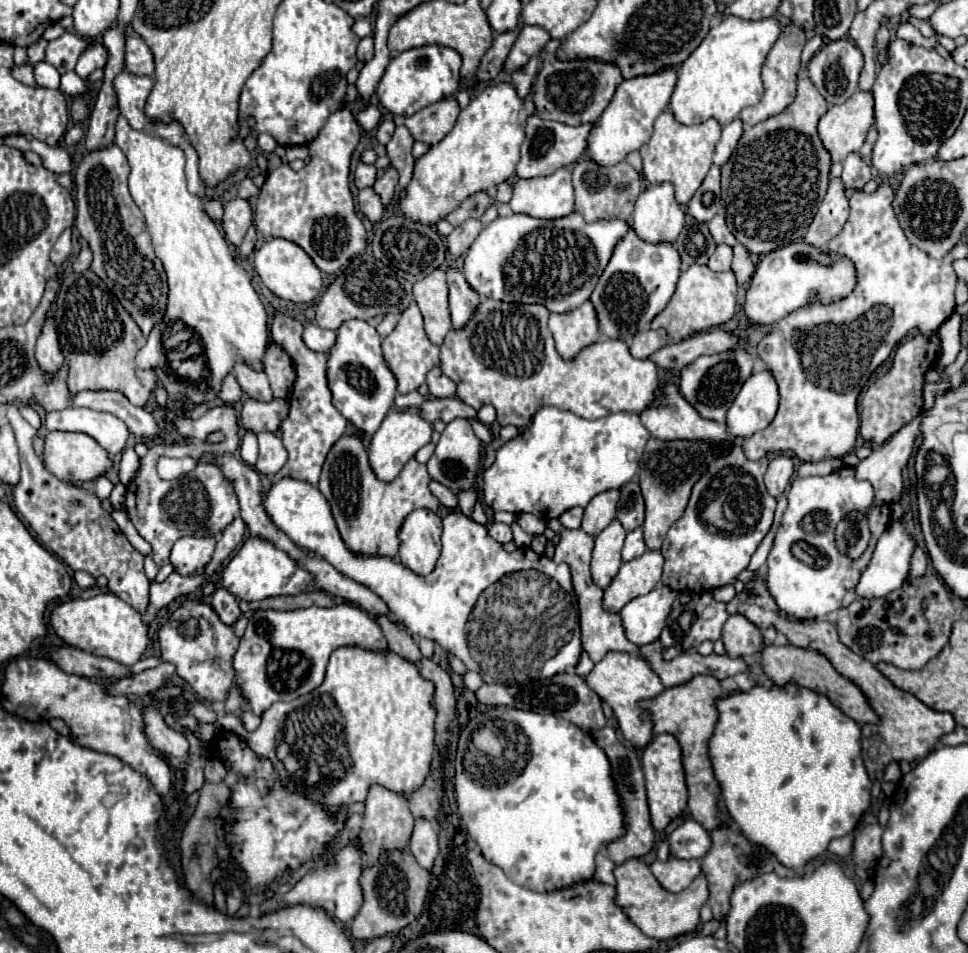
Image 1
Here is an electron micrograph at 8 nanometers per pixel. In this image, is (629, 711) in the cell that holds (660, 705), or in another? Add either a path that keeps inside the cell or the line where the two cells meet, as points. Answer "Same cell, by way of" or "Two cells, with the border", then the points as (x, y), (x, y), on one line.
Two cells, with the border (653, 736), (653, 723), (650, 721), (649, 713), (639, 706), (639, 700), (656, 697), (656, 695), (663, 693), (665, 688)

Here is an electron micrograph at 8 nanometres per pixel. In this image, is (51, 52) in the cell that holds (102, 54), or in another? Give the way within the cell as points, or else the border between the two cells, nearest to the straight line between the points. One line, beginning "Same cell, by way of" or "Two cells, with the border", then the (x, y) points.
Two cells, with the border (74, 70), (76, 63), (80, 58), (80, 55), (82, 55), (82, 53), (84, 53), (86, 49), (89, 49), (92, 46), (93, 40)

